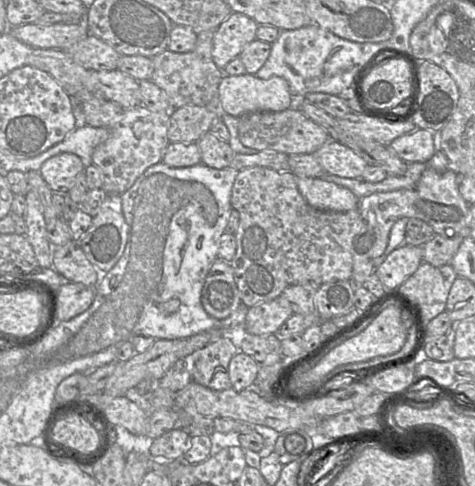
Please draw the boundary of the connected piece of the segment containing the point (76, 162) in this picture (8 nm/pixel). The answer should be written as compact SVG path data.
M65 152L46 160L39 172L54 193L67 194L77 175L83 172L85 168L86 164L79 156Z

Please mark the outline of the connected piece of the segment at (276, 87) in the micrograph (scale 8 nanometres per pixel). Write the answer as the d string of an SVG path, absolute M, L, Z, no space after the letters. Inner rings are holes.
M255 74L223 75L219 87L220 112L234 117L259 111L283 111L295 106L295 99L290 93L288 82L278 76L260 79Z

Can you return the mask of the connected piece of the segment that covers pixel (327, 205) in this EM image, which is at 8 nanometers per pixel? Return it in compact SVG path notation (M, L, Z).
M297 177L297 187L304 200L318 210L346 212L359 205L360 198L348 188L321 178Z

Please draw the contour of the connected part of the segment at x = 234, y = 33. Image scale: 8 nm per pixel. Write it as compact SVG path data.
M232 12L216 29L213 36L212 59L219 69L256 39L258 23L245 14Z

